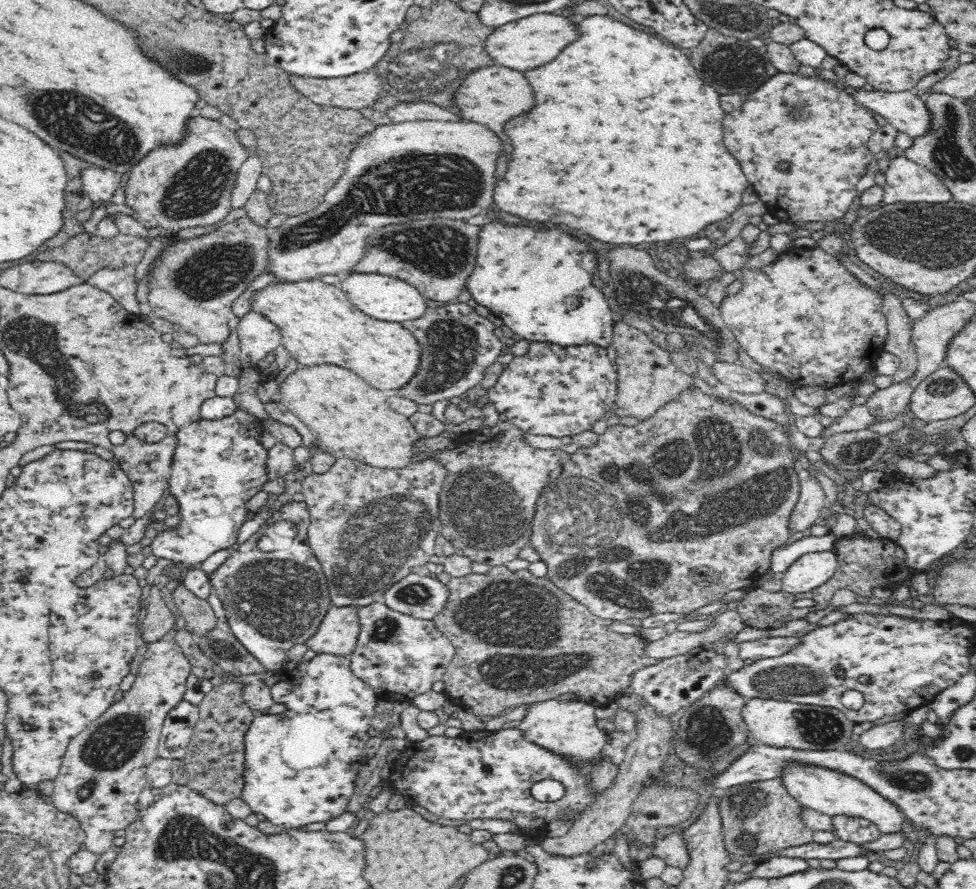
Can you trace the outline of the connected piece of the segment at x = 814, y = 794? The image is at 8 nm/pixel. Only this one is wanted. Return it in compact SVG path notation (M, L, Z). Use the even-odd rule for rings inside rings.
M788 764L782 772L782 785L800 805L814 809L827 816L848 816L870 820L882 835L902 832L905 822L903 812L891 801L882 797L864 782L828 768L818 768L810 764Z

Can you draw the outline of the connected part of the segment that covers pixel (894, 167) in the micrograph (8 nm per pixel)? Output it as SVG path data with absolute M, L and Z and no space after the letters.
M904 155L889 158L885 180L884 204L947 203L953 200L952 193L939 176Z

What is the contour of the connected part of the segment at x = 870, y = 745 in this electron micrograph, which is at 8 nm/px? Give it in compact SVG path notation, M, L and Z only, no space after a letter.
M902 719L892 720L882 725L874 725L871 729L863 732L860 735L859 748L868 748L869 751L874 752L892 749L898 739L904 736L906 726Z

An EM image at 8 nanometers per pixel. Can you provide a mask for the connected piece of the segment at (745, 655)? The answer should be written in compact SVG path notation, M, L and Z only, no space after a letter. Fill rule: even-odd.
M767 636L754 641L739 643L739 656L742 660L760 660L774 658L786 654L799 643L799 637L772 637Z

